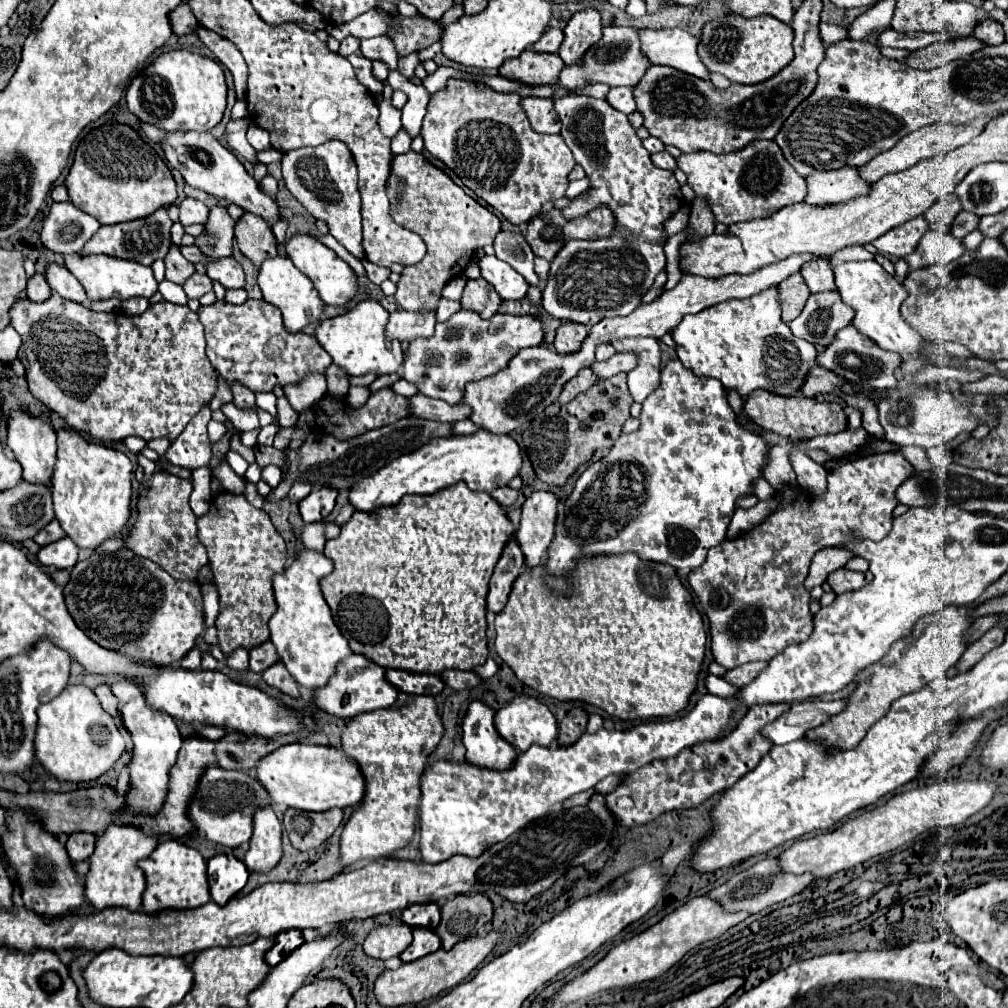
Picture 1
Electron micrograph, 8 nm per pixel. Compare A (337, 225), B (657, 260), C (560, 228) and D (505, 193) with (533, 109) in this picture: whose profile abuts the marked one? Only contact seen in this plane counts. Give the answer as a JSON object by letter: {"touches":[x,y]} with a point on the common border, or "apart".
{"A":"apart","B":{"touches":[556,114]},"C":"apart","D":{"touches":[529,122]}}

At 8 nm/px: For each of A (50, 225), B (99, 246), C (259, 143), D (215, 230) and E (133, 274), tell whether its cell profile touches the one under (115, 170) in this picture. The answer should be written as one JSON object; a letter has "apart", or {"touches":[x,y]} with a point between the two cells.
{"A":{"touches":[84,211]},"B":{"touches":[135,219]},"C":"apart","D":"apart","E":"apart"}

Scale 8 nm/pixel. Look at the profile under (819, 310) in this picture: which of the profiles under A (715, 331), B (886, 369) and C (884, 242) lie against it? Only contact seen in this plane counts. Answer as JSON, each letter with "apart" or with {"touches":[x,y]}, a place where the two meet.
{"A":{"touches":[798,335]},"B":{"touches":[836,333]},"C":"apart"}

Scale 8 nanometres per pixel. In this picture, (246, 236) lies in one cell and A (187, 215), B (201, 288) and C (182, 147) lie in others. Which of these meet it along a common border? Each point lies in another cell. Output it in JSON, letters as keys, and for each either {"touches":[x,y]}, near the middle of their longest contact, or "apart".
{"A":"apart","B":"apart","C":{"touches":[260,216]}}

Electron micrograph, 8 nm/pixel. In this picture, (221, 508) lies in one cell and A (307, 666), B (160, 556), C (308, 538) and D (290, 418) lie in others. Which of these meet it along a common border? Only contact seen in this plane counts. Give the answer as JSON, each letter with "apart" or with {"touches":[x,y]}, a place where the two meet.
{"A":{"touches":[274,600]},"B":{"touches":[199,541]},"C":"apart","D":"apart"}

